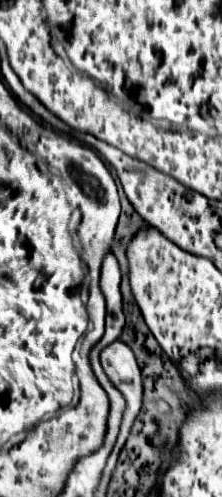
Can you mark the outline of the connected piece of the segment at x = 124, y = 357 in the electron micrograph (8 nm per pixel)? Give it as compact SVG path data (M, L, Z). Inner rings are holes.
M116 341L116 345L108 345L100 357L102 357L106 375L126 397L124 421L122 421L120 437L118 437L118 445L116 445L116 449L120 449L126 443L130 429L142 407L142 393L144 393L142 371L138 367L138 361L136 361L132 349L122 341Z

